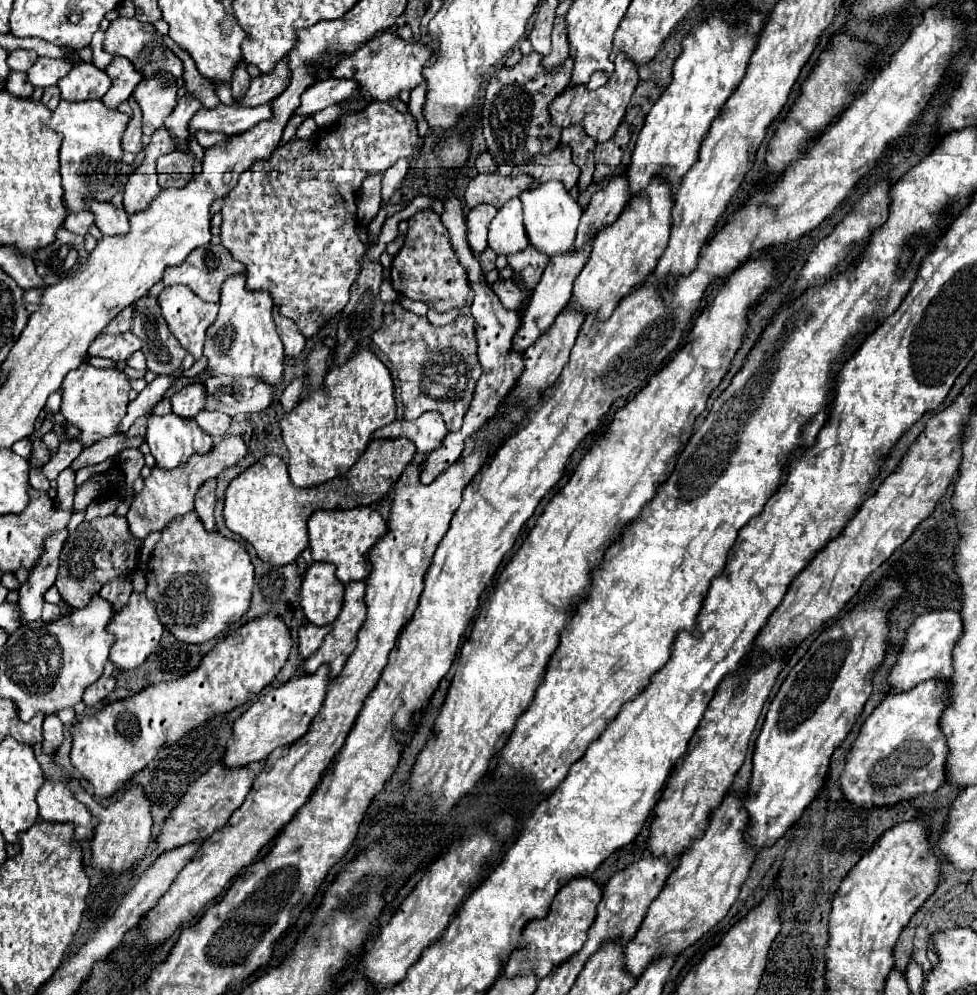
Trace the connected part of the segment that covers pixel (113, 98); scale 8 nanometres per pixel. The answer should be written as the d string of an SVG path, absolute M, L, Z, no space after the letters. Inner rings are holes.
M116 56L108 68L106 68L110 80L112 80L112 88L104 94L102 102L108 108L118 108L120 102L128 100L134 86L142 80L142 72L138 72L138 68L134 68L134 64L130 64L130 60Z

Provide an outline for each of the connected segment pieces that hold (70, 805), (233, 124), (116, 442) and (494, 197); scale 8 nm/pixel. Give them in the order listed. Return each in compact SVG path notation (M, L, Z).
M46 780L36 796L38 814L46 822L72 822L76 826L76 840L84 844L92 838L94 824L90 810L76 800L74 792L64 782Z
M270 104L246 108L246 106L224 106L218 108L202 108L194 118L190 120L190 136L196 132L220 132L226 136L234 136L240 132L246 132L254 128L258 122L268 120L272 116Z
M118 434L118 436L110 436L106 440L98 440L98 444L92 444L90 448L84 448L82 454L72 462L72 470L80 470L84 466L92 466L92 464L98 464L98 462L104 462L116 454L122 452L122 448L128 448L128 446L140 446L144 442L144 438L126 438L124 434Z
M498 172L492 174L478 174L474 180L470 180L466 188L466 204L470 208L478 204L492 204L496 208L502 208L504 202L508 202L514 196L520 196L520 192L528 190L534 180L526 174L514 176L500 176Z

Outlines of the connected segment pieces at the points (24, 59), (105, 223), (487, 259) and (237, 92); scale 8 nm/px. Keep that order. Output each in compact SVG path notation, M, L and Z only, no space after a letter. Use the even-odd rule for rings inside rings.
M14 50L14 52L10 52L10 56L8 56L8 66L12 68L12 70L22 70L22 72L26 72L34 62L36 62L36 58L38 58L38 54L36 52L32 52L32 50Z
M90 200L90 204L86 206L94 214L94 224L104 236L126 234L130 230L124 206L114 206L112 202L96 202L96 200Z
M486 248L480 256L478 256L478 260L480 260L480 266L482 266L482 270L484 272L490 272L490 270L494 270L494 262L496 262L496 252L492 252L492 248Z
M242 60L242 62L238 62L238 66L234 68L234 76L232 76L232 94L234 94L234 100L238 100L238 98L242 98L244 94L246 94L246 90L248 90L248 84L250 84L250 76L248 76L248 72L246 72L246 62Z

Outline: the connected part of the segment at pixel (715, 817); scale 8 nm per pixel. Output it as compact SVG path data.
M726 796L712 816L708 830L702 838L694 840L690 850L680 858L676 870L666 880L658 898L650 904L640 930L624 946L624 968L634 978L640 978L650 962L662 956L678 956L692 944L696 944L710 928L714 928L738 900L742 882L748 876L750 864L756 854L744 842L744 828L748 824L748 812L742 808L740 796Z

